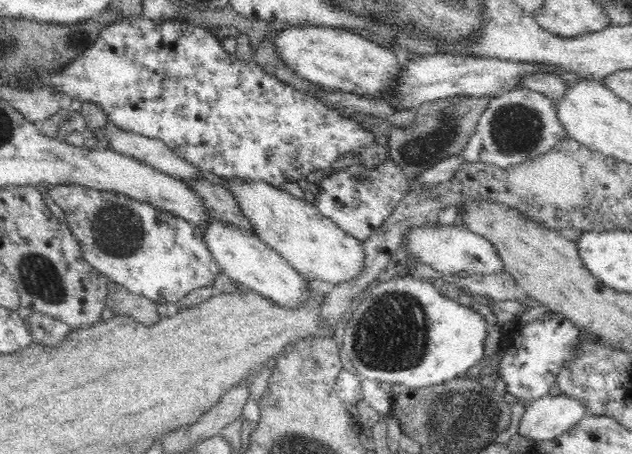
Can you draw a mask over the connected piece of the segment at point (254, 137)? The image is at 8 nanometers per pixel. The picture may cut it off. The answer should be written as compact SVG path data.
M145 16L127 19L123 18L121 21L115 21L111 24L105 23L105 28L100 32L100 35L95 39L95 42L86 48L83 52L79 53L76 60L63 67L60 73L47 73L47 71L39 70L38 81L31 84L31 79L26 82L27 89L17 87L18 91L29 92L31 87L40 87L41 85L49 85L57 90L62 98L68 102L69 100L80 100L81 102L91 102L101 106L104 114L108 116L108 120L116 125L119 129L124 131L133 132L140 136L147 136L148 138L157 138L163 141L177 157L187 160L193 164L197 169L213 173L218 177L227 179L247 179L255 181L267 181L273 187L281 188L281 184L285 181L297 182L299 179L307 178L311 172L318 170L326 171L326 173L333 172L331 165L338 160L338 158L346 153L356 153L362 160L361 166L365 166L370 170L381 166L383 162L387 162L390 156L388 147L379 145L373 133L365 131L359 123L345 118L341 113L333 111L329 107L325 107L315 96L312 94L303 93L283 81L275 78L272 74L265 72L255 61L243 63L237 59L235 54L227 54L221 41L216 37L213 29L203 28L189 24L184 21L167 20L157 24L155 21L148 19Z

